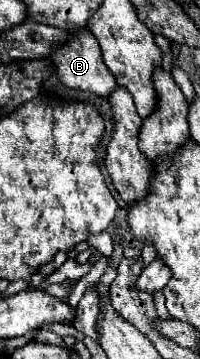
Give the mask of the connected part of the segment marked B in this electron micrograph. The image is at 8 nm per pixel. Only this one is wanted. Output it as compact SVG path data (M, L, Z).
M87 26L73 30L73 32L75 32L75 38L71 38L71 42L65 42L63 46L59 46L59 50L55 50L55 54L51 54L51 60L57 68L59 80L65 86L75 88L75 90L85 90L85 92L93 92L99 96L109 96L115 90L117 82L115 82L115 76L103 64L97 38L89 32Z

